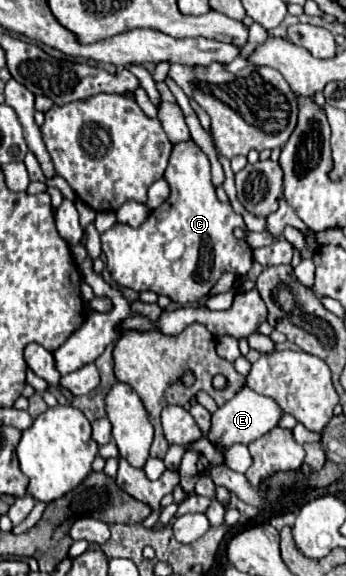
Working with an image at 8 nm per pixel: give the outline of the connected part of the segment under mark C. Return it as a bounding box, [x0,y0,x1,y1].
[100,139,254,305]

